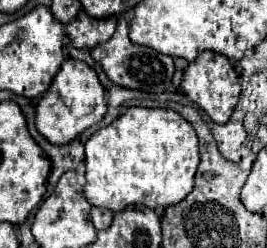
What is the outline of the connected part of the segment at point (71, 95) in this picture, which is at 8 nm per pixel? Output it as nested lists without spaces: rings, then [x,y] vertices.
[[[65,60],[59,72],[55,74],[49,90],[39,98],[35,112],[37,130],[53,144],[67,144],[75,140],[83,130],[97,124],[107,110],[105,90],[91,66],[79,60]]]

